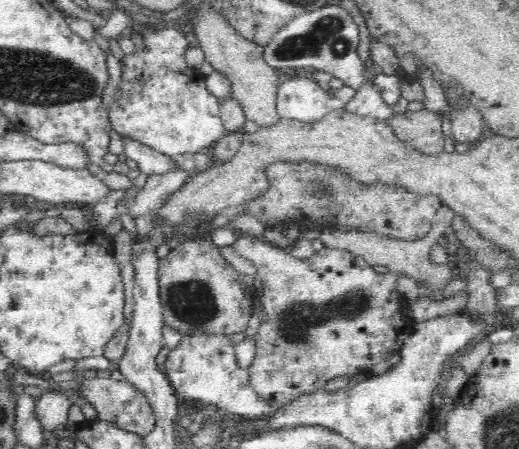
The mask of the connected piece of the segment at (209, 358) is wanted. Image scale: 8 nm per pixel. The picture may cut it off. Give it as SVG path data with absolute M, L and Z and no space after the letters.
M226 335L184 336L180 345L169 353L163 369L183 402L199 400L217 405L222 412L242 415L246 420L269 420L278 414L280 407L274 407L254 391L248 372L236 362L234 347L231 337Z

